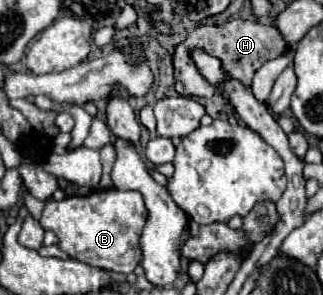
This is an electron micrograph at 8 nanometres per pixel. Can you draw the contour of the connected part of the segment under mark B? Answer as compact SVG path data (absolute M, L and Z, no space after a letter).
M100 189L90 195L72 195L62 201L48 199L40 217L40 225L46 231L54 231L58 247L72 259L102 267L114 273L132 273L142 261L140 235L146 223L144 199L138 191Z

